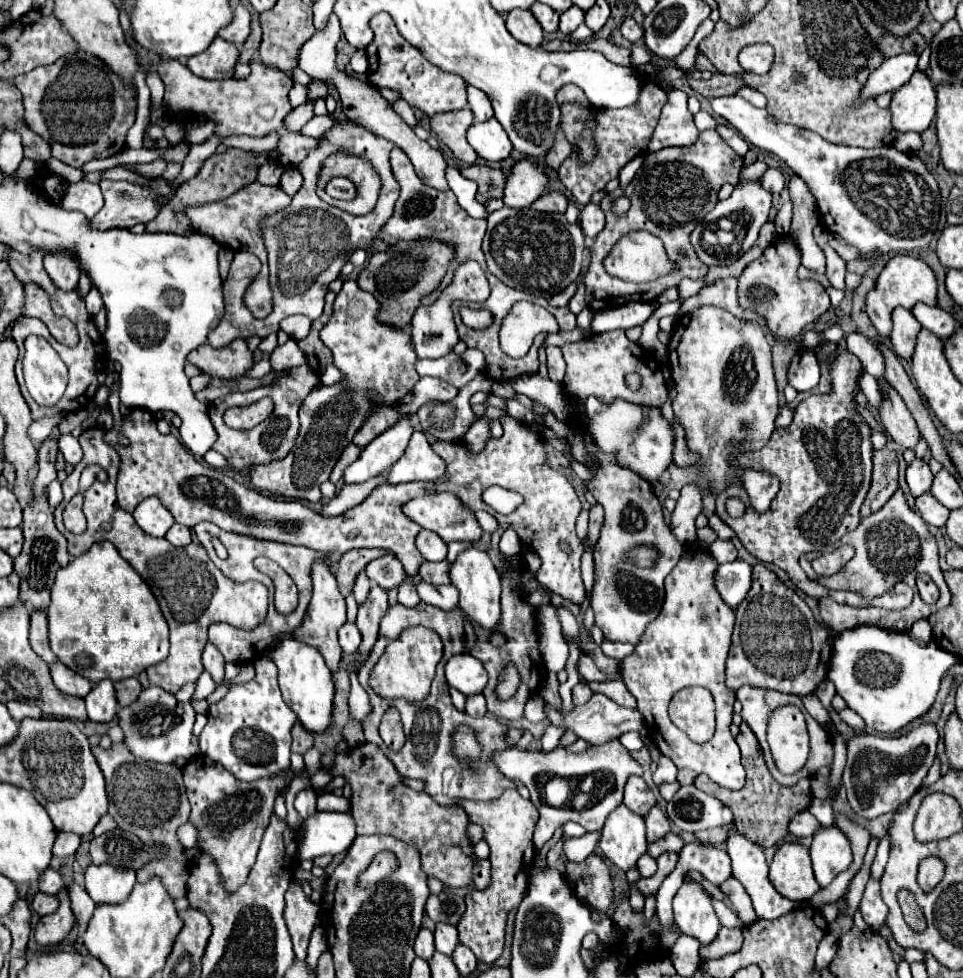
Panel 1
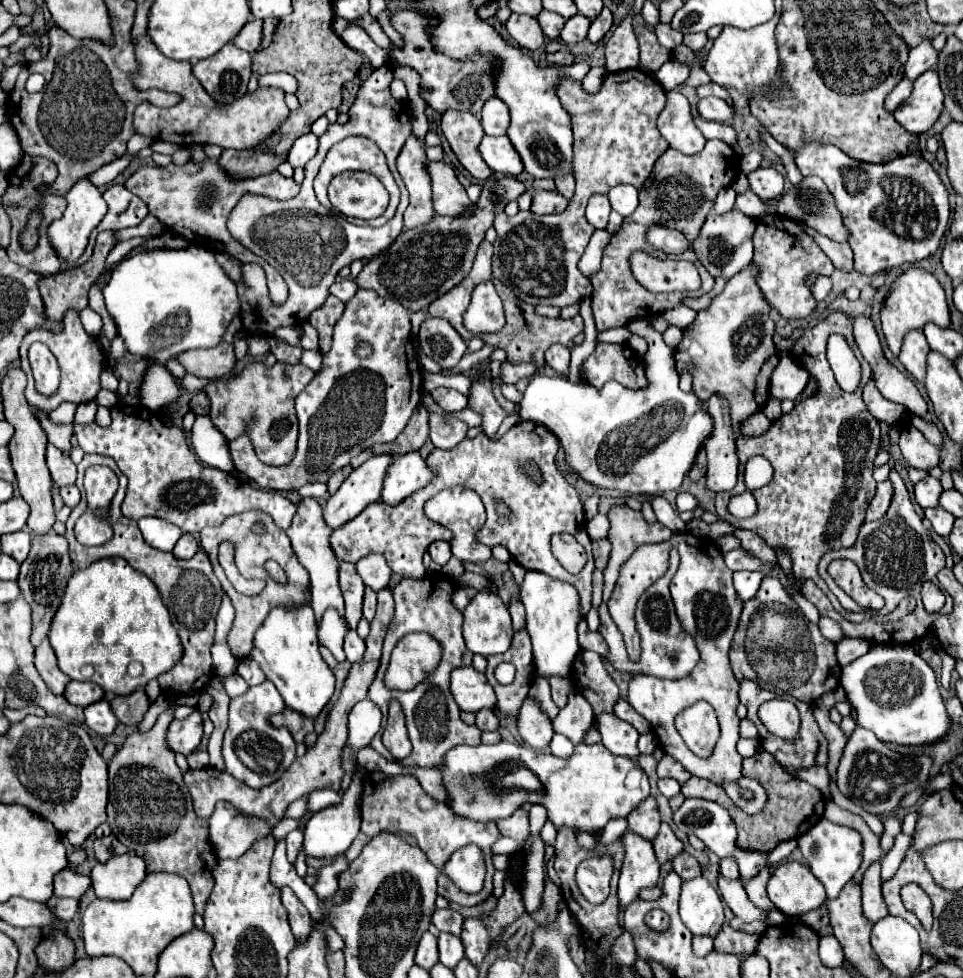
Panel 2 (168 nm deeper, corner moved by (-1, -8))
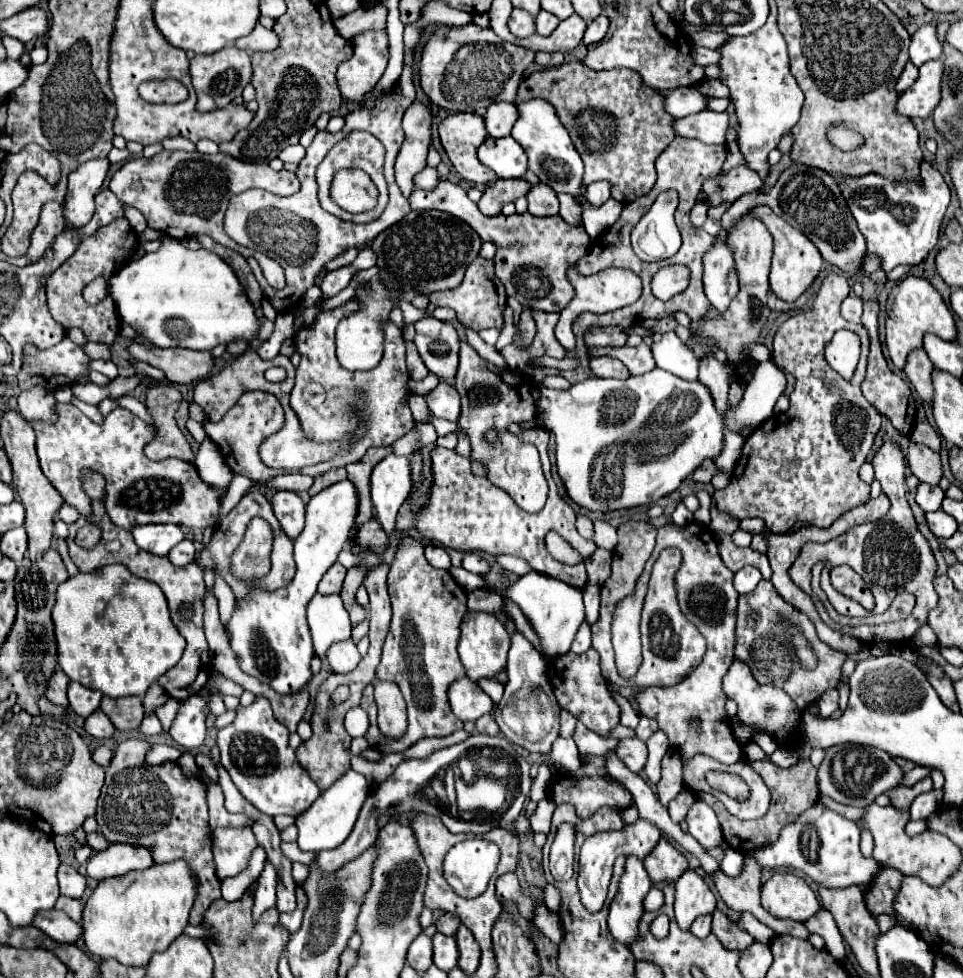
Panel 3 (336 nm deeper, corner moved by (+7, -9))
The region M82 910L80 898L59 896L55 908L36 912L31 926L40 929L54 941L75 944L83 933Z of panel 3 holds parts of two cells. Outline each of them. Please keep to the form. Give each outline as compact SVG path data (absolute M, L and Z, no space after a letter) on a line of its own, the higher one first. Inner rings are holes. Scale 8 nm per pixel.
M59 896L55 903L57 911L63 911L75 923L81 923L83 905L80 898Z
M55 908L37 911L31 926L60 943L75 944L80 941L83 933L81 923L75 923L63 911L57 911Z

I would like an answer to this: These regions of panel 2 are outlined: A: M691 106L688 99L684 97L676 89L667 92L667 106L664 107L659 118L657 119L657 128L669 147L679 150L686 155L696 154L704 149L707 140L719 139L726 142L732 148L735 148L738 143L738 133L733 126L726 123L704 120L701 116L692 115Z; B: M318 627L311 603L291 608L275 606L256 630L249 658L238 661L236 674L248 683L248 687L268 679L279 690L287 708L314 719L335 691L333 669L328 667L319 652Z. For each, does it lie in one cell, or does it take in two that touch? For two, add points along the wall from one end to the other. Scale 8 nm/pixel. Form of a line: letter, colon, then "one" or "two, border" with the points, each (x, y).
A: two, border (693, 115), (693, 124), (707, 139)
B: two, border (249, 656), (263, 671), (266, 679)

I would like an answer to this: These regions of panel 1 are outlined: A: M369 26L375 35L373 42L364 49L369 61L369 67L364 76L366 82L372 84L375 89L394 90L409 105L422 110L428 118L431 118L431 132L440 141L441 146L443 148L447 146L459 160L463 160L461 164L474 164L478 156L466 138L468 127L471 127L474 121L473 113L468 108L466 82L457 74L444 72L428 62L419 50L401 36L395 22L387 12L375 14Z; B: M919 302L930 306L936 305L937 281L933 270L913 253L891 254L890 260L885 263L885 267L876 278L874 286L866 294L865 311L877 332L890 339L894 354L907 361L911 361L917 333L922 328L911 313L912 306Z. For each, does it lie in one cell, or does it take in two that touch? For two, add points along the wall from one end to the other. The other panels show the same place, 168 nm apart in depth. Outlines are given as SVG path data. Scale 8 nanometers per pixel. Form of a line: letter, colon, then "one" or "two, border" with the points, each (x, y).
A: two, border (467, 107), (437, 113), (431, 118)
B: two, border (910, 310), (906, 307), (898, 306), (891, 311), (891, 329), (888, 337)

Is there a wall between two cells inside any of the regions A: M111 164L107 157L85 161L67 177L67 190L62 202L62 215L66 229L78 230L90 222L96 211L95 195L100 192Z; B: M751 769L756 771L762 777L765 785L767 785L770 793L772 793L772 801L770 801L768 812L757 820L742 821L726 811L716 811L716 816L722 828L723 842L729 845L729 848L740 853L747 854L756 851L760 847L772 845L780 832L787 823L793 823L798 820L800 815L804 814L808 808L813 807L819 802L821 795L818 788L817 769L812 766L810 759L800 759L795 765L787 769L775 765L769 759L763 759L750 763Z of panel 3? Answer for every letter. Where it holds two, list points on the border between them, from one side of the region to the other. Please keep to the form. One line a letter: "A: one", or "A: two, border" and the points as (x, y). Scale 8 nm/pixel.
A: one
B: one

